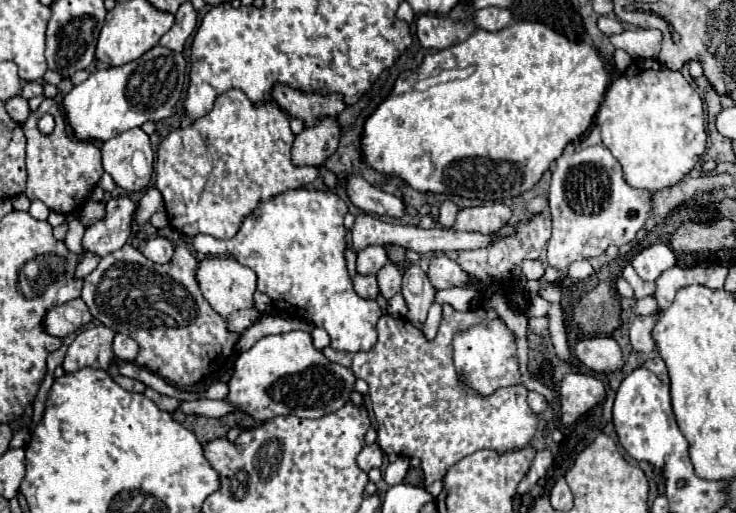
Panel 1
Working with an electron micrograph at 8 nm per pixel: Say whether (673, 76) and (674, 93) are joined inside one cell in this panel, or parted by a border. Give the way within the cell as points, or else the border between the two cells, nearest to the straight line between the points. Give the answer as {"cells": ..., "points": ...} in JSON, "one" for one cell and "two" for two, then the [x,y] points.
{"cells":"one","points":[[676,85]]}

